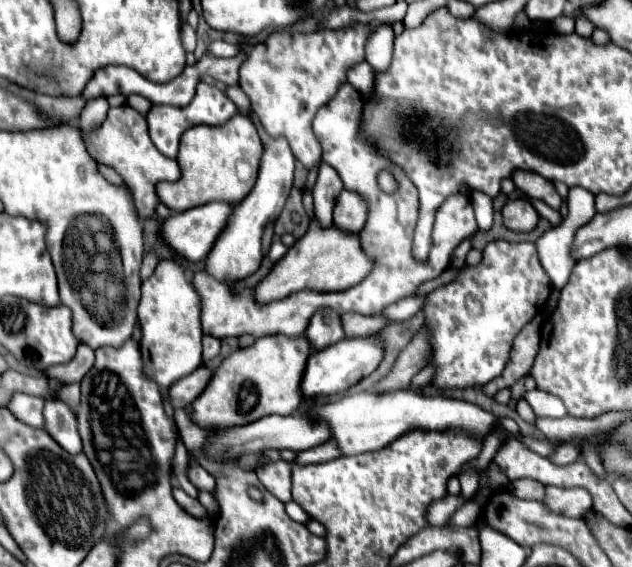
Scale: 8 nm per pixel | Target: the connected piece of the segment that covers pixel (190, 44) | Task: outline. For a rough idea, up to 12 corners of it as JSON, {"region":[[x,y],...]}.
{"region":[[190,25],[182,27],[182,45],[188,53],[196,47],[196,33]]}

